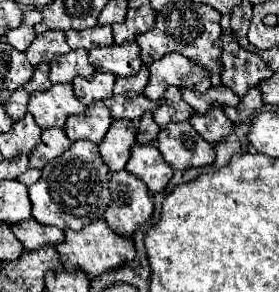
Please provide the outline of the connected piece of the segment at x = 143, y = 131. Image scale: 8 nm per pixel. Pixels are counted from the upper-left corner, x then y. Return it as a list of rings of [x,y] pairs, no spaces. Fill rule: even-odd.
[[[147,112],[147,116],[143,116],[137,122],[137,142],[141,144],[151,144],[159,134],[159,126],[153,122],[151,112]]]

